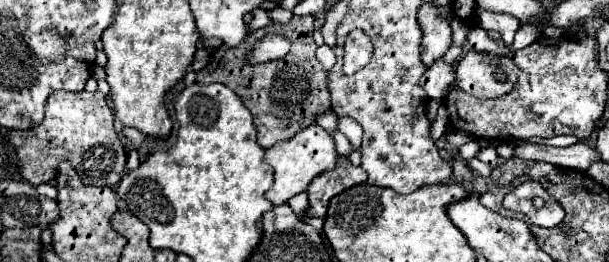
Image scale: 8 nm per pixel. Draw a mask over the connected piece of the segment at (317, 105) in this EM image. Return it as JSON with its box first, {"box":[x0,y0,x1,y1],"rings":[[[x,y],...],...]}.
{"box":[197,16,331,148],"rings":[[[293,16],[287,24],[279,24],[279,22],[273,22],[269,26],[265,26],[261,32],[273,32],[273,34],[281,34],[285,36],[289,42],[291,42],[291,50],[289,54],[285,56],[287,60],[287,68],[269,68],[269,62],[263,62],[263,64],[249,64],[249,62],[225,62],[225,46],[219,46],[213,54],[211,54],[211,60],[209,60],[209,66],[203,68],[199,74],[197,74],[197,82],[199,84],[211,84],[211,82],[221,82],[221,84],[227,84],[235,94],[241,96],[243,104],[247,106],[247,110],[255,116],[255,128],[257,128],[257,142],[263,146],[263,148],[271,148],[275,146],[277,142],[285,142],[289,138],[293,138],[299,130],[315,124],[315,118],[323,112],[329,110],[331,102],[327,100],[329,96],[329,86],[327,86],[327,70],[321,66],[321,62],[315,58],[315,50],[317,50],[317,44],[313,40],[313,28],[315,28],[315,22],[313,22],[313,16]]]}

